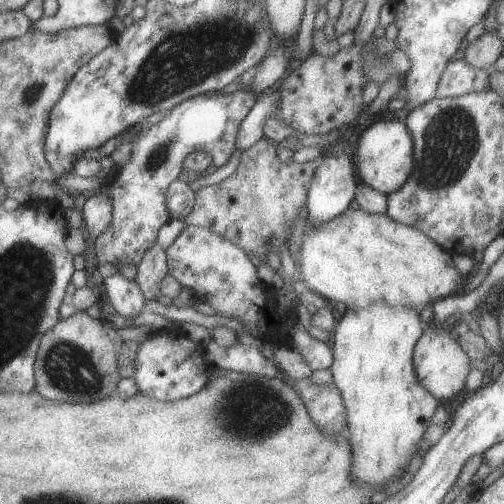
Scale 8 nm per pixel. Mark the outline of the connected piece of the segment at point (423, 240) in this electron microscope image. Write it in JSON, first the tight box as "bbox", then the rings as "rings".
{"bbox":[296,208,468,310],"rings":[[[347,208],[320,227],[305,230],[299,253],[296,278],[330,305],[343,302],[349,309],[367,308],[377,301],[397,309],[413,307],[416,310],[421,305],[431,307],[436,300],[461,292],[468,277],[468,274],[463,276],[455,269],[450,253],[418,228],[395,222],[386,213],[373,214],[361,209],[353,211]]]}

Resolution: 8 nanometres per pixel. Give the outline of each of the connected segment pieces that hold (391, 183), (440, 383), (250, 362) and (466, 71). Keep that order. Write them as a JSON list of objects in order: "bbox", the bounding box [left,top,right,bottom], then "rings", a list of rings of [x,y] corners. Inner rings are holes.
[{"bbox":[353,115,413,194],"rings":[[[401,115],[392,120],[381,120],[366,127],[357,139],[353,155],[355,175],[360,184],[381,194],[397,190],[409,176],[413,166],[413,143]]]},{"bbox":[411,329,471,403],"rings":[[[446,329],[422,334],[415,343],[411,357],[413,372],[418,383],[442,403],[443,400],[449,400],[453,396],[460,398],[463,395],[465,377],[471,369],[470,361],[463,349],[448,335]]]},{"bbox":[204,339,279,377],"rings":[[[211,339],[204,347],[204,359],[209,366],[218,369],[235,370],[238,373],[254,374],[258,377],[279,376],[278,367],[267,359],[259,348],[237,342],[228,347],[219,346]]]},{"bbox":[436,59,489,99],"rings":[[[460,59],[449,61],[445,66],[436,88],[436,96],[444,99],[489,90],[487,71],[473,68]]]}]

